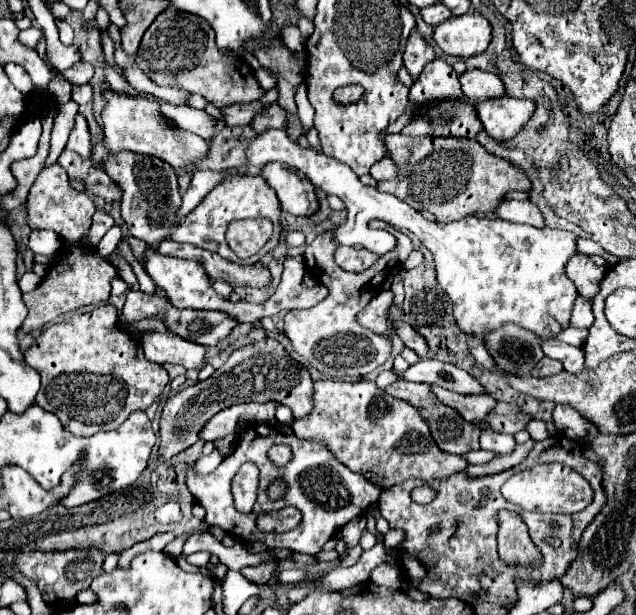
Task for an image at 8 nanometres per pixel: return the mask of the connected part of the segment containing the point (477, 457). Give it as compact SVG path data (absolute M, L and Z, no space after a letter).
M476 450L476 452L464 454L464 460L468 460L468 464L484 464L484 462L488 462L492 458L494 458L494 454L492 452L484 452L484 450Z

